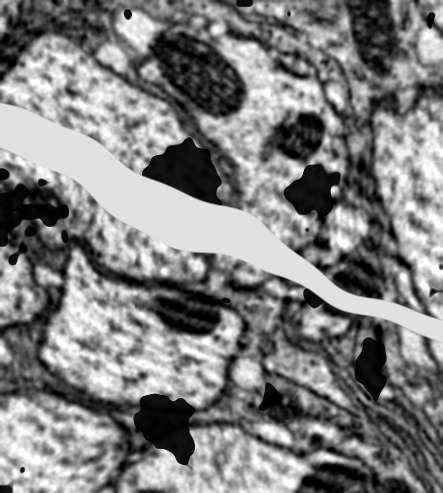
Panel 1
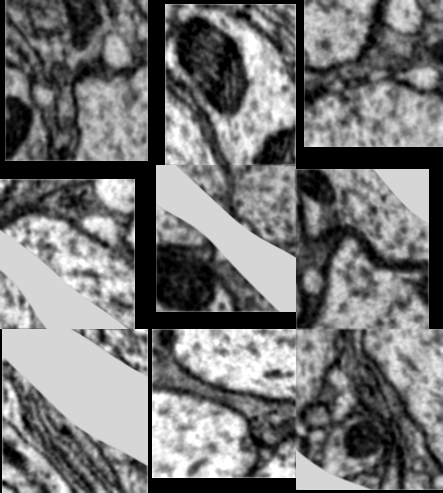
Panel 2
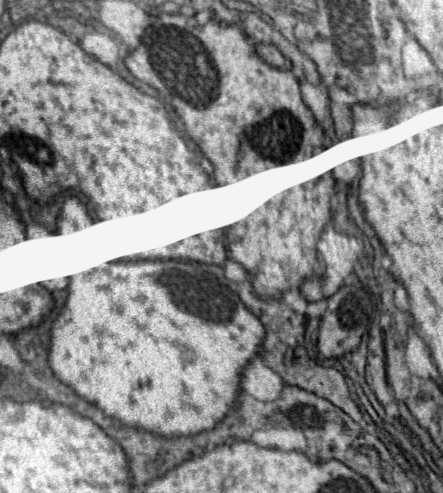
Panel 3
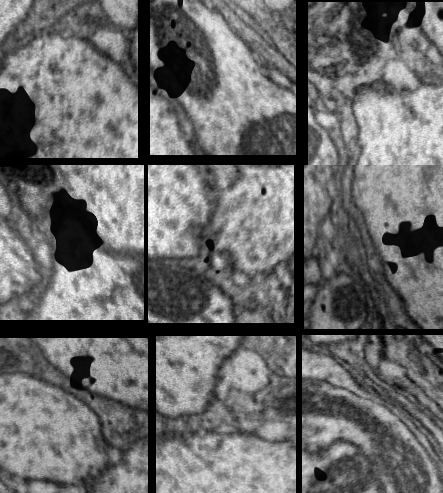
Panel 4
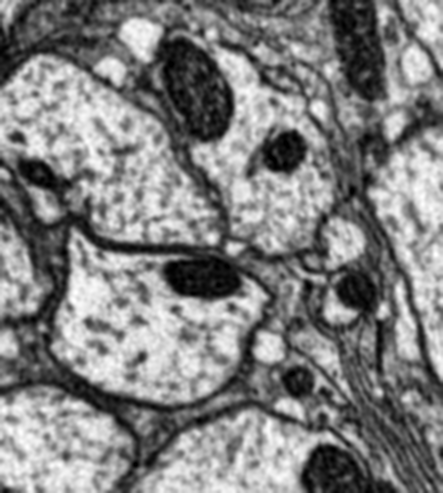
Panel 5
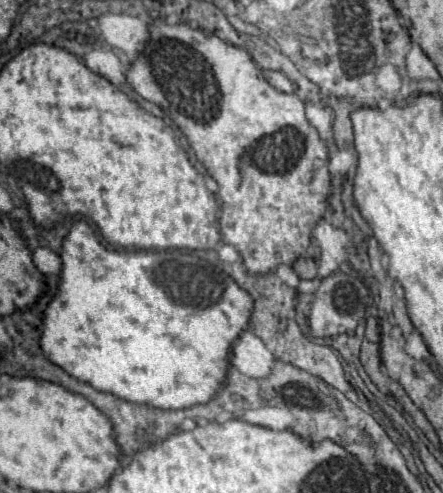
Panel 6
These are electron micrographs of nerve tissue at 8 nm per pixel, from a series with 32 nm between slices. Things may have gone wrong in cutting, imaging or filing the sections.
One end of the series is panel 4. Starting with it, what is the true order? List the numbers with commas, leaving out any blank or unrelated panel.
4, 2, 6, 3, 1, 5

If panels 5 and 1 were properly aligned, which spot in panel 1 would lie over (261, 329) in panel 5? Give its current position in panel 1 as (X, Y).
(241, 358)

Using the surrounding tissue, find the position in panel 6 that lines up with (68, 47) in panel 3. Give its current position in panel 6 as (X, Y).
(74, 69)

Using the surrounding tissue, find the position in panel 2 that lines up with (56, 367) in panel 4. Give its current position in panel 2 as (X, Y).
(186, 371)

